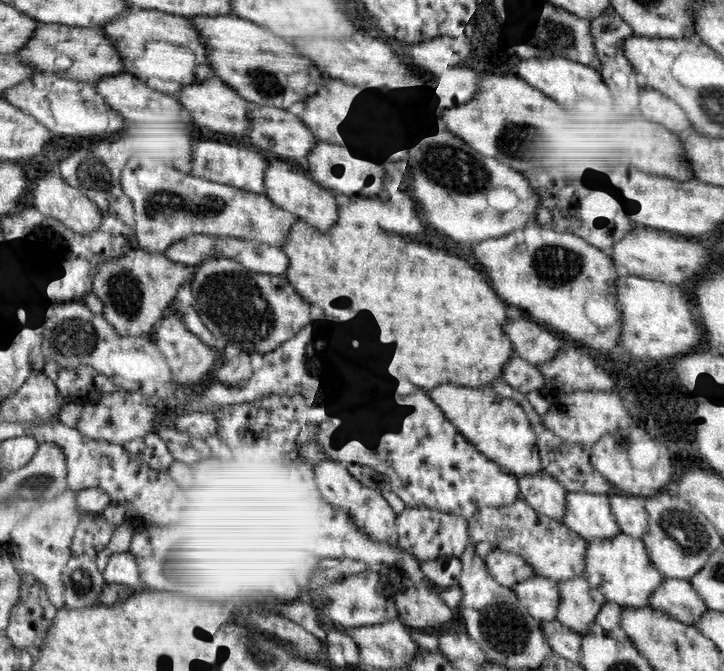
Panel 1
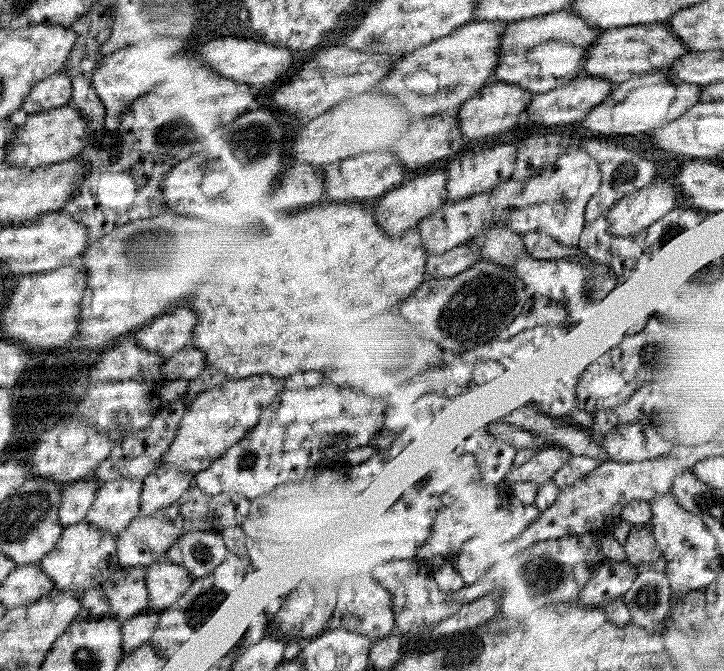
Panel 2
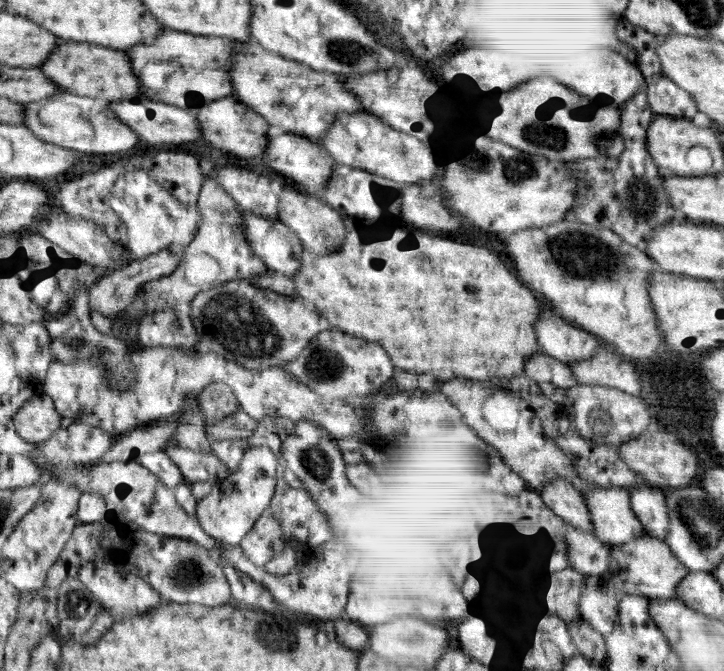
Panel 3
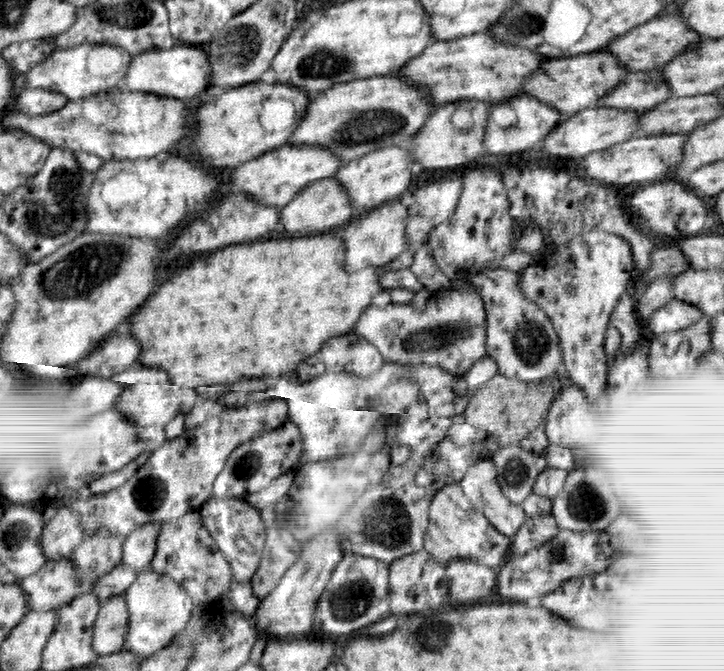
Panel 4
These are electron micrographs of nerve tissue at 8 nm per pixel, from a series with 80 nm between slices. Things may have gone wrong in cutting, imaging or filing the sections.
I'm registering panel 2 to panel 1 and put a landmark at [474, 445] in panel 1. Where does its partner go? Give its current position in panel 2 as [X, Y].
[242, 432]

